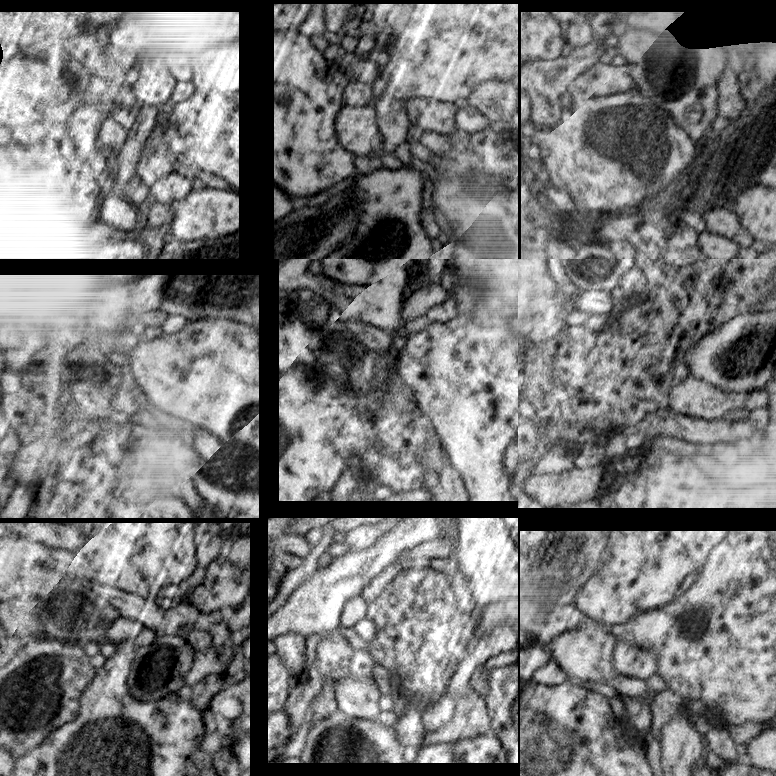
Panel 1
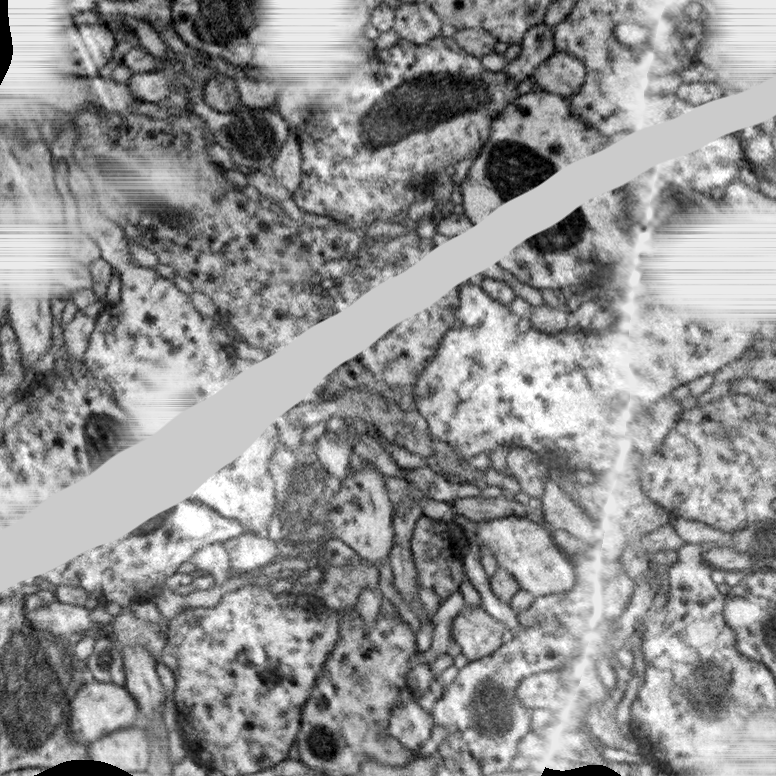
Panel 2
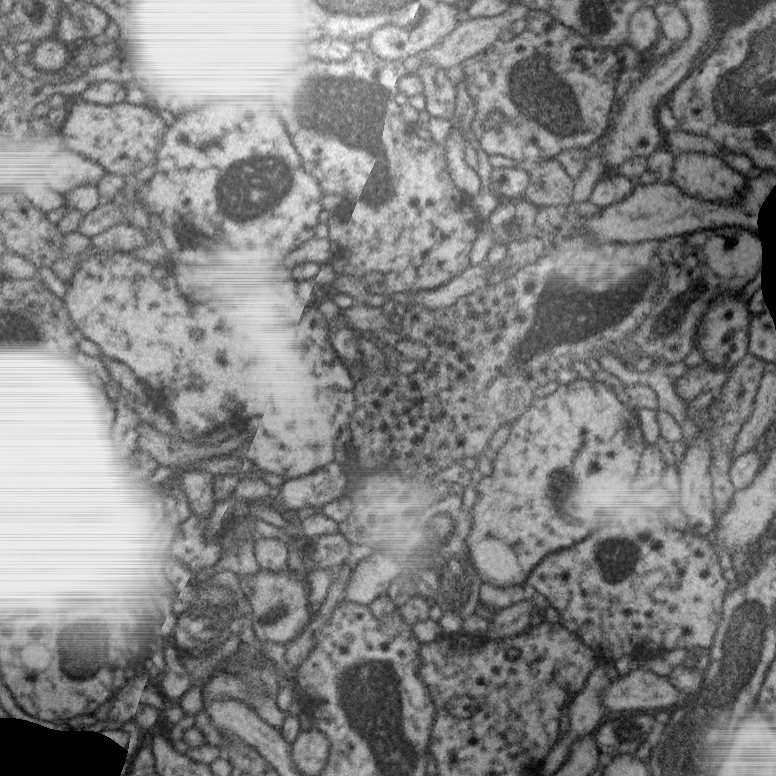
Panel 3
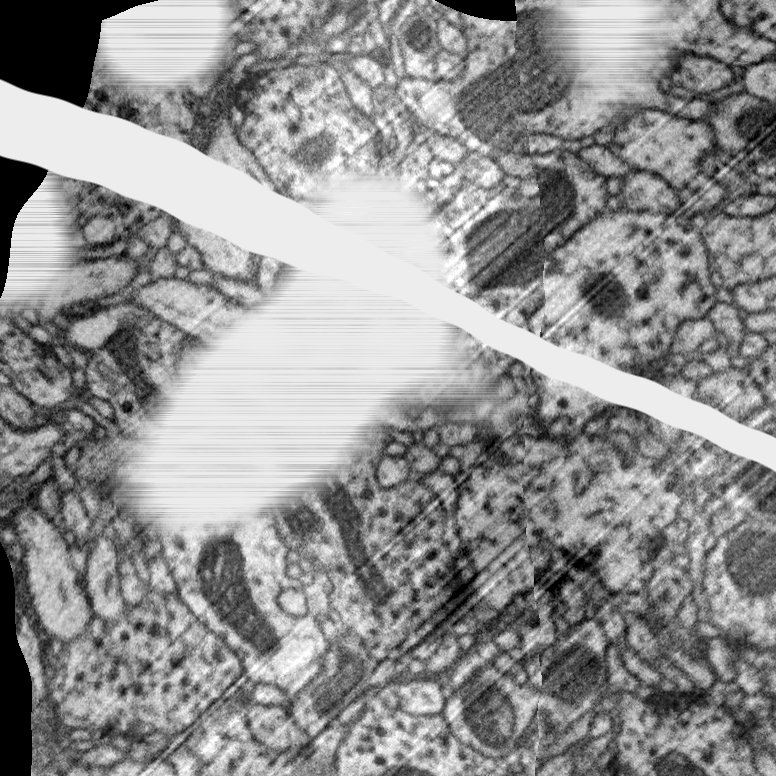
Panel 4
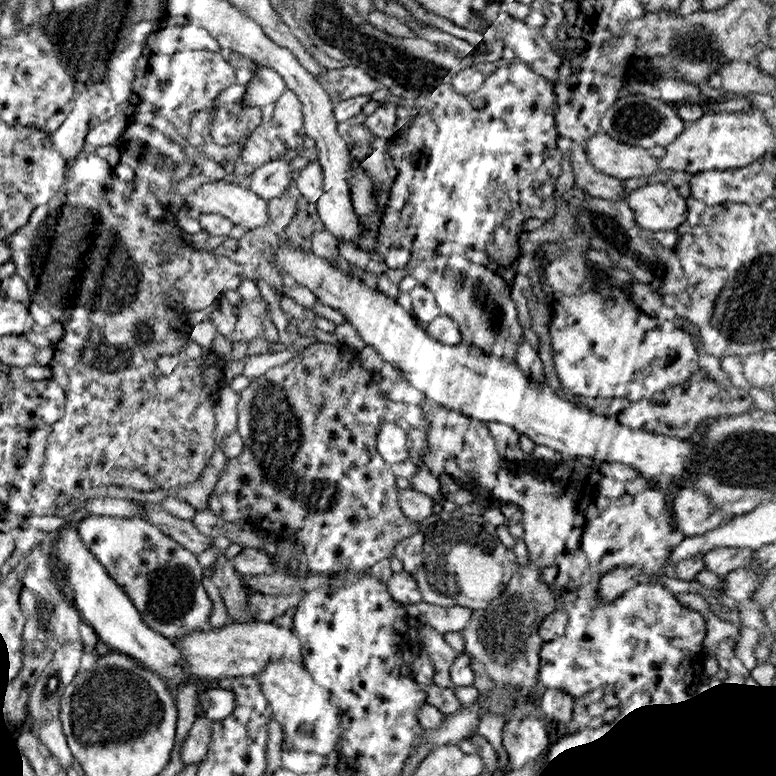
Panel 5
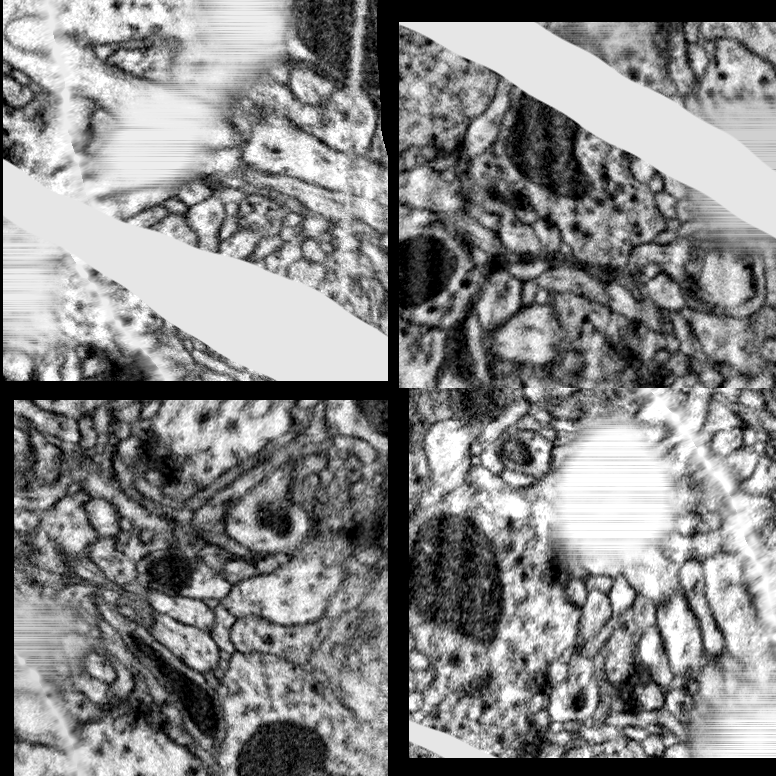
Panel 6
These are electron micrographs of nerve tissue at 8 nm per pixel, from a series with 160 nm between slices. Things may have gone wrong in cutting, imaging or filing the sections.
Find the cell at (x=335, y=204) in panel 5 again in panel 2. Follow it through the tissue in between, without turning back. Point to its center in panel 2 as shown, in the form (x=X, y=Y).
(x=232, y=5)

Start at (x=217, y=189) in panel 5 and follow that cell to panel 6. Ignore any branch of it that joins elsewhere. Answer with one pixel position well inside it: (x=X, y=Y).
(x=645, y=567)

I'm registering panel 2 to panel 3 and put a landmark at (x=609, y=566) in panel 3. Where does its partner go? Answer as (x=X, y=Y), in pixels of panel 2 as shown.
(x=105, y=451)

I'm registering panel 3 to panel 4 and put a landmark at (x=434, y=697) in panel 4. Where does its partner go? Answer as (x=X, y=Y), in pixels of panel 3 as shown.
(x=347, y=583)

